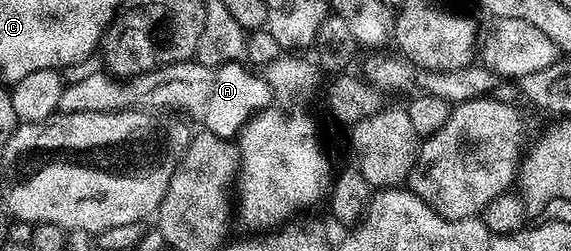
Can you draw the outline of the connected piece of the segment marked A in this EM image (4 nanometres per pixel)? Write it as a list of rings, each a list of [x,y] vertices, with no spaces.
[[[191,58],[129,78],[119,78],[105,70],[75,84],[67,83],[60,94],[58,111],[116,112],[167,108],[170,112],[198,112],[205,131],[230,140],[257,111],[269,107],[273,101],[273,88],[265,77],[256,76],[244,67],[241,63],[208,67]]]

